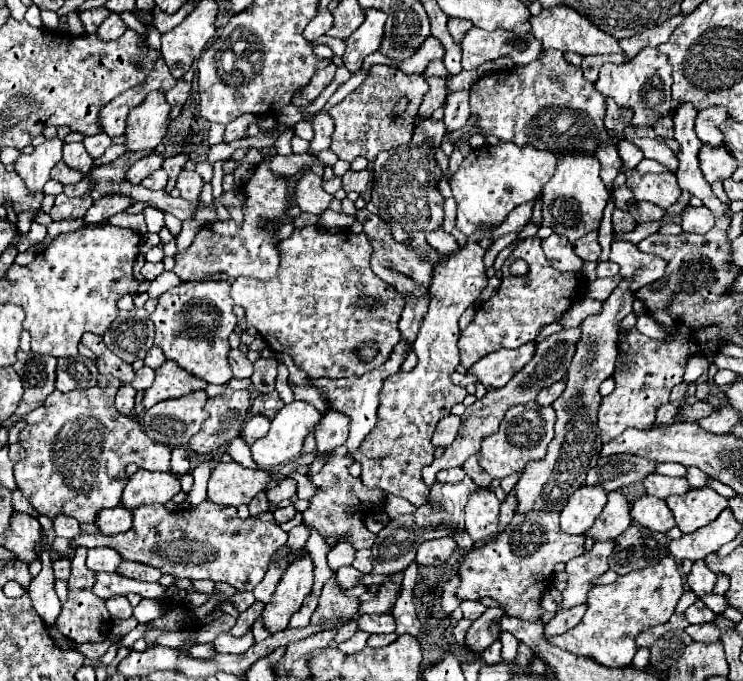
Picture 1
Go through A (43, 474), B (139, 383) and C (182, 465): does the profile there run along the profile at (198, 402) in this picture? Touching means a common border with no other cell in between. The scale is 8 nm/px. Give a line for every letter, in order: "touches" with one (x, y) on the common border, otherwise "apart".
A: touches (150, 437)
B: apart
C: touches (179, 446)

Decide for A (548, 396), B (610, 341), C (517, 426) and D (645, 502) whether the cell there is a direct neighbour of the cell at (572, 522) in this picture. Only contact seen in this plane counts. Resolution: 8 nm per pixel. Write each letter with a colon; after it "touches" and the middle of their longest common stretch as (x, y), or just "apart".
A: apart
B: touches (569, 497)
C: apart
D: apart

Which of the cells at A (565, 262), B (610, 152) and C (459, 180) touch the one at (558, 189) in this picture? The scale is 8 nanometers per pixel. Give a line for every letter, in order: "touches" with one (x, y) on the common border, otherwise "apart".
A: touches (563, 236)
B: touches (599, 172)
C: touches (550, 178)

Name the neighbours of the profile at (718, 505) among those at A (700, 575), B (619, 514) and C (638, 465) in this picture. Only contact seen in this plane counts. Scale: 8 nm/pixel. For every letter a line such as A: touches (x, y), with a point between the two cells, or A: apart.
A: apart
B: apart
C: apart

